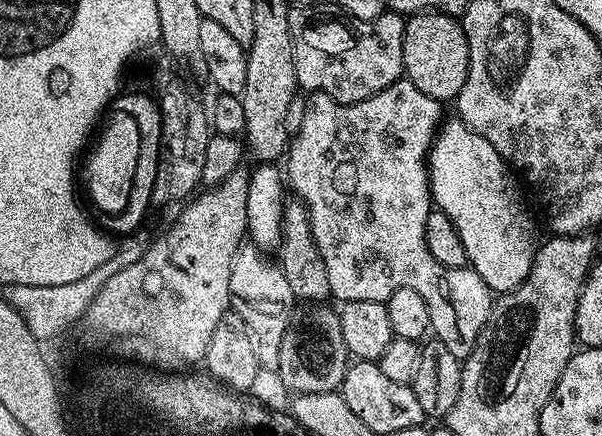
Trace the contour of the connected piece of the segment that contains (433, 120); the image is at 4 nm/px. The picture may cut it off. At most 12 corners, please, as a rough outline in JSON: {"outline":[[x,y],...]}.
{"outline":[[314,93],[288,142],[332,297],[411,287],[474,351],[494,294],[426,247],[441,102]]}

